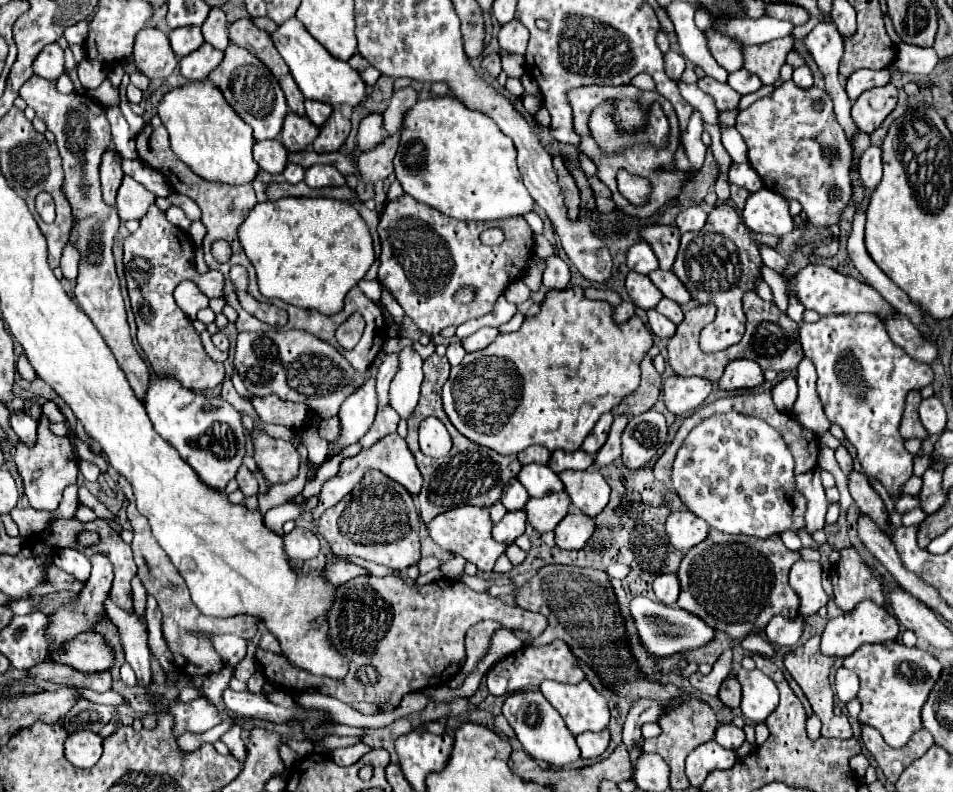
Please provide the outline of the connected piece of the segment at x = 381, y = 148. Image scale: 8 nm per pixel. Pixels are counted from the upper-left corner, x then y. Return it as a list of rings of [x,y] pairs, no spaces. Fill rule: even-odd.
[[[394,134],[394,136],[388,136],[384,142],[380,142],[374,150],[360,152],[358,170],[360,170],[360,180],[364,184],[370,184],[370,182],[374,184],[378,180],[388,178],[394,172],[392,160],[398,150],[398,142],[400,142],[400,136]]]

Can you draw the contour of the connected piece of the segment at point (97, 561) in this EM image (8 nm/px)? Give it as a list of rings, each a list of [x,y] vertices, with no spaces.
[[[92,554],[90,562],[92,562],[92,574],[86,580],[86,586],[84,586],[84,592],[80,594],[80,598],[72,600],[68,604],[62,604],[58,608],[58,612],[52,616],[52,624],[48,628],[50,650],[54,650],[60,642],[72,640],[80,632],[88,632],[92,628],[92,624],[102,616],[102,600],[108,596],[108,592],[112,588],[112,578],[114,578],[112,564],[110,564],[110,560],[104,554]]]

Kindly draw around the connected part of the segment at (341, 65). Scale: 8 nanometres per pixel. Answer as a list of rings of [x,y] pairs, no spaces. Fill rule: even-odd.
[[[290,18],[284,24],[280,24],[272,34],[270,34],[276,50],[288,64],[298,88],[306,98],[312,100],[322,100],[330,106],[338,104],[350,104],[358,106],[366,98],[366,84],[362,84],[362,78],[348,66],[348,62],[342,62],[328,54],[328,50],[316,42],[310,32],[300,24],[298,18]]]

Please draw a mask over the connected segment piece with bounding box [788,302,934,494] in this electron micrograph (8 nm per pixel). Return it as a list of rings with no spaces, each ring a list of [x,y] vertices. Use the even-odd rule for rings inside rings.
[[[798,302],[788,308],[788,316],[800,324],[804,356],[810,356],[816,366],[818,394],[826,416],[844,430],[846,438],[858,450],[864,474],[878,478],[890,494],[898,492],[912,476],[914,460],[898,432],[906,396],[910,390],[922,390],[932,384],[932,368],[906,356],[890,340],[884,322],[876,316],[822,316],[820,322],[806,324],[802,312],[804,308]]]

